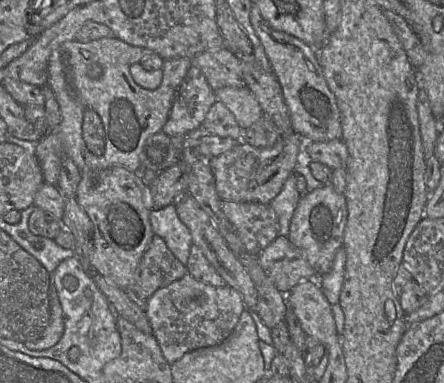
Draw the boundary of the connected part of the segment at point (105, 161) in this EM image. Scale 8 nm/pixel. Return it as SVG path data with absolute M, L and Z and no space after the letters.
M117 37L101 38L87 43L67 41L52 51L48 62L47 85L52 89L58 102L61 123L57 129L49 131L36 143L35 156L45 183L57 185L65 157L71 158L80 172L122 167L131 172L141 173L142 148L150 136L162 131L178 88L192 65L192 60L188 58L164 60L160 86L155 90L146 90L135 83L130 67L153 54L156 53L150 49L130 45Z

